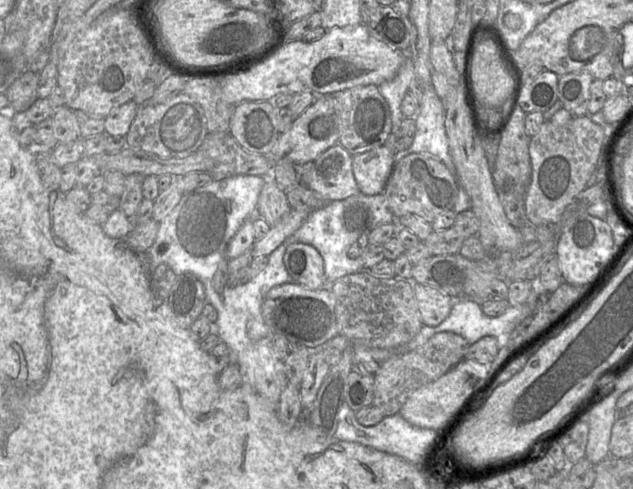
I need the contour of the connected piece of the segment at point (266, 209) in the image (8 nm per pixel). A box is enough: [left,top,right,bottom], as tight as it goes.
[256,177,291,228]

